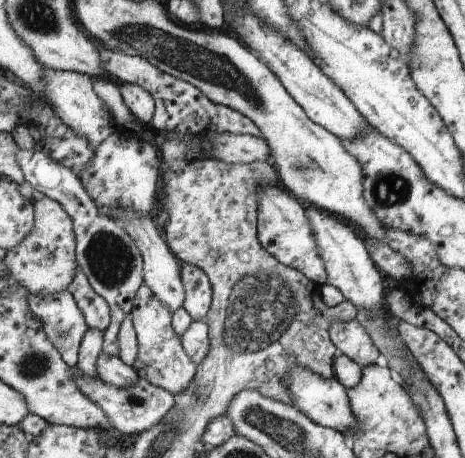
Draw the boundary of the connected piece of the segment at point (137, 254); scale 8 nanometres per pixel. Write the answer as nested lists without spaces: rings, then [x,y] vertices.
[[[40,147],[31,150],[19,149],[18,163],[25,181],[47,198],[57,201],[72,218],[75,233],[75,256],[96,293],[103,296],[110,305],[111,323],[103,331],[103,352],[107,356],[118,355],[118,332],[121,323],[134,309],[135,298],[143,283],[143,254],[135,240],[118,221],[105,216],[98,204],[88,195],[82,179],[70,168],[44,153]]]

